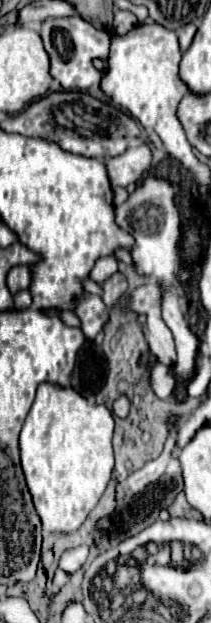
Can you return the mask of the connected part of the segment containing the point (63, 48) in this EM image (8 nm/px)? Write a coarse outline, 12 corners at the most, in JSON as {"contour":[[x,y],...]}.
{"contour":[[49,18],[41,38],[63,90],[99,84],[109,32]]}

